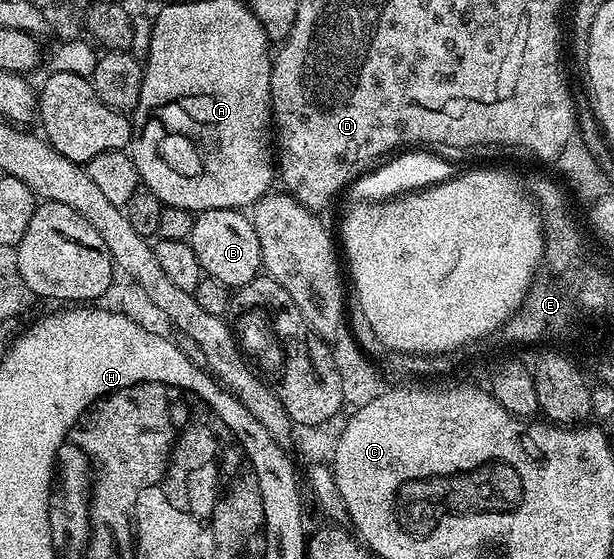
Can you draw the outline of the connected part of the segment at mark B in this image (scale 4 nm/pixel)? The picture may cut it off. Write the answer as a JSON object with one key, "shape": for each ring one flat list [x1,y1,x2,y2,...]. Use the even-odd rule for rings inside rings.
{"shape":[[241,209,201,211,194,219,188,241,202,265,203,275,220,280,228,287,248,284,248,280,257,278,263,269,256,228]]}

